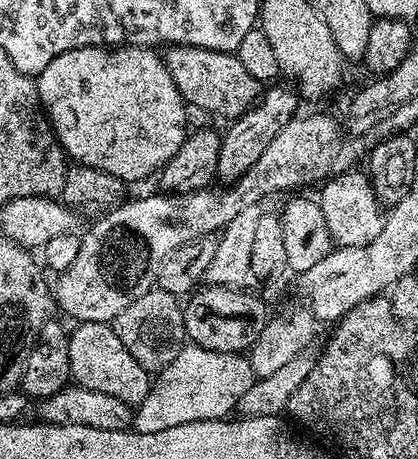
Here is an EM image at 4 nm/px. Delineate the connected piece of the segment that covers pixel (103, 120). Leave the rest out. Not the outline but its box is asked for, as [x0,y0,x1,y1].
[36,46,188,182]

